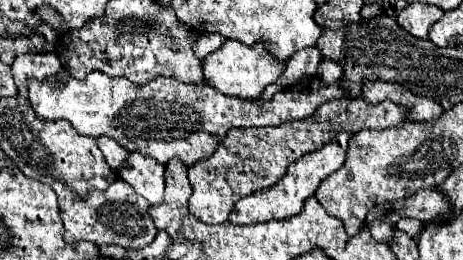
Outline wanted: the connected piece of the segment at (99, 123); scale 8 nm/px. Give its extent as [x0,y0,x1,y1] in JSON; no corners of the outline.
[30,71,346,167]

